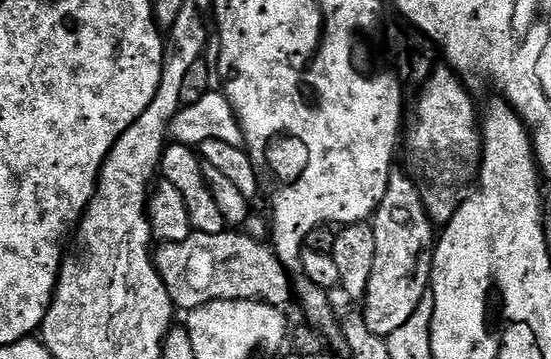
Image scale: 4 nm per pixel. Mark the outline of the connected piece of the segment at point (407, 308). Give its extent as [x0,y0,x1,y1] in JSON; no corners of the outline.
[364,171,436,338]

